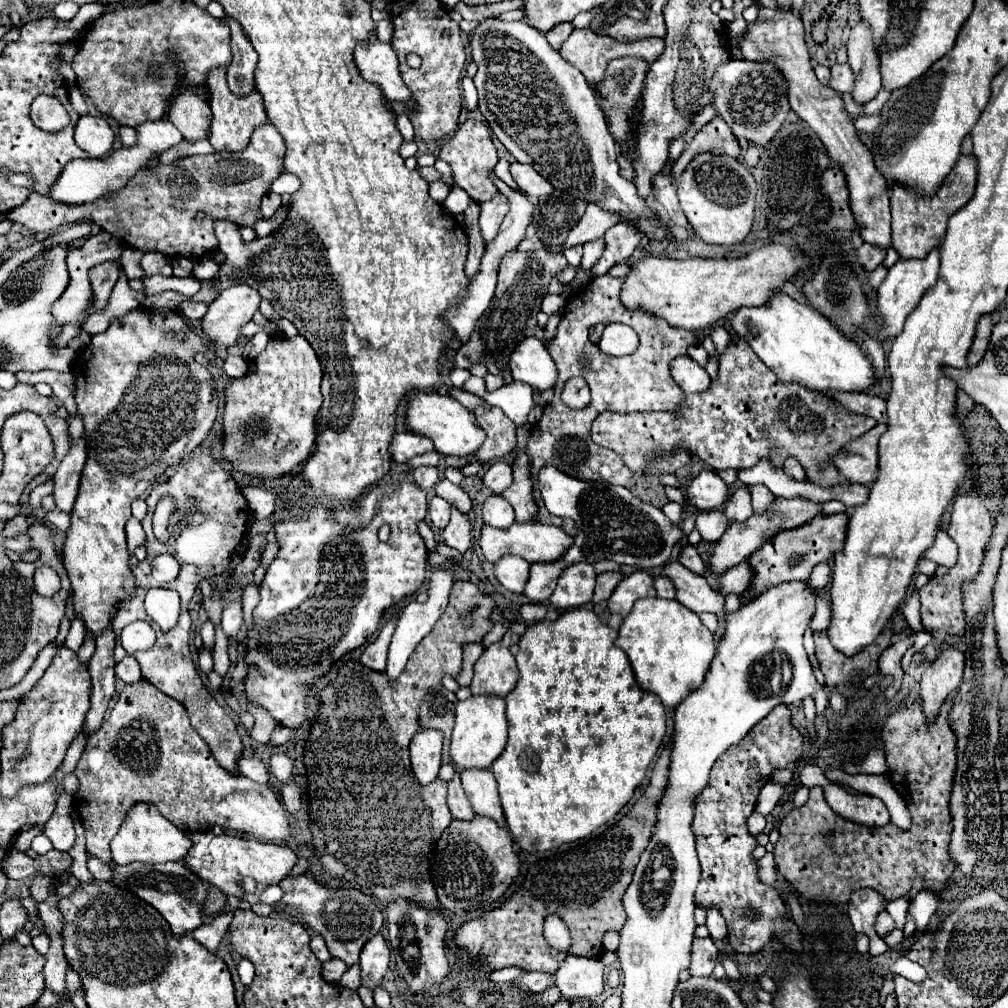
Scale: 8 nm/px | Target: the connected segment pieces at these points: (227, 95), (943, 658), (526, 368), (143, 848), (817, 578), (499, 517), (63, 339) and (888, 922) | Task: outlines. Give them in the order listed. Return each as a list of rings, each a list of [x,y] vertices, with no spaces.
[[[216,68],[208,74],[208,82],[206,82],[208,94],[210,94],[210,108],[212,108],[212,128],[210,128],[210,144],[214,146],[216,152],[242,152],[248,142],[250,142],[250,134],[254,128],[258,128],[260,124],[268,122],[266,114],[264,114],[264,106],[262,106],[262,96],[258,92],[250,94],[248,98],[240,98],[234,96],[228,90],[226,84],[226,68]]]
[[[946,646],[930,664],[920,680],[920,696],[928,722],[940,710],[940,704],[960,686],[964,670],[964,652],[958,646]]]
[[[530,336],[516,346],[516,352],[510,356],[510,372],[514,380],[526,382],[538,392],[554,388],[558,380],[558,368],[544,342],[536,336]]]
[[[136,804],[118,834],[112,840],[112,862],[118,866],[130,862],[146,862],[146,864],[162,864],[162,862],[180,862],[186,858],[188,850],[192,848],[192,840],[186,832],[178,830],[170,820],[164,820],[160,812],[150,804]]]
[[[826,562],[826,564],[818,564],[818,566],[814,568],[814,572],[812,572],[810,584],[812,584],[814,588],[824,588],[824,586],[826,586],[826,582],[830,580],[830,576],[832,576],[830,564],[828,564],[828,562]]]
[[[490,496],[482,508],[482,520],[492,528],[510,528],[514,524],[514,508],[502,496]]]
[[[64,324],[56,336],[56,348],[64,348],[80,330],[80,324]]]
[[[884,910],[884,912],[880,912],[878,914],[878,918],[876,918],[876,932],[884,938],[890,930],[894,930],[896,926],[894,926],[894,920],[890,918],[890,914]]]

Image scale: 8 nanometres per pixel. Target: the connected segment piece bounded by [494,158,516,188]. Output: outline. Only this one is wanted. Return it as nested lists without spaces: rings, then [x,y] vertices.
[[[504,158],[498,160],[494,172],[496,172],[496,176],[498,176],[502,182],[506,182],[506,184],[512,186],[512,188],[516,188],[516,182],[512,180],[512,176],[510,176],[510,172],[508,172],[508,160],[504,160]]]

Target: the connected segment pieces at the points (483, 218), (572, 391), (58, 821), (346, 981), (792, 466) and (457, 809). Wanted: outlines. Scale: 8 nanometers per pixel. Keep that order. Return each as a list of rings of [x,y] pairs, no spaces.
[[[498,194],[496,198],[480,204],[482,206],[482,212],[480,212],[480,234],[482,234],[482,240],[484,244],[488,244],[490,240],[494,240],[498,228],[500,228],[500,220],[504,220],[506,212],[508,212],[508,202],[502,194]]]
[[[570,378],[564,386],[562,400],[570,408],[584,408],[590,402],[590,390],[584,378]]]
[[[67,792],[58,796],[56,812],[44,824],[44,836],[48,836],[52,846],[62,852],[68,852],[76,840],[76,832],[74,832],[72,820],[70,820],[70,814],[74,810],[73,802],[74,797]]]
[[[355,964],[347,969],[341,977],[339,985],[352,990],[357,990],[361,986],[359,964]]]
[[[786,458],[784,462],[784,472],[794,478],[794,480],[800,480],[800,482],[806,482],[806,470],[800,466],[800,462],[796,458]]]
[[[456,772],[454,778],[450,780],[448,784],[448,806],[450,806],[450,812],[454,818],[458,820],[472,820],[474,818],[474,812],[470,808],[470,802],[462,790],[462,784],[460,784],[460,774]]]

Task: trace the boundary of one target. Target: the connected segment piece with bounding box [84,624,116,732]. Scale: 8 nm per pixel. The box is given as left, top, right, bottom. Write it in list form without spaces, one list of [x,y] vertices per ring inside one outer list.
[[[108,624],[106,632],[96,636],[96,652],[88,662],[88,670],[92,676],[92,706],[86,714],[86,722],[84,722],[84,730],[94,732],[100,728],[104,712],[108,708],[108,700],[114,694],[114,660],[112,660],[112,650],[114,650],[114,642],[116,634],[112,624]]]

